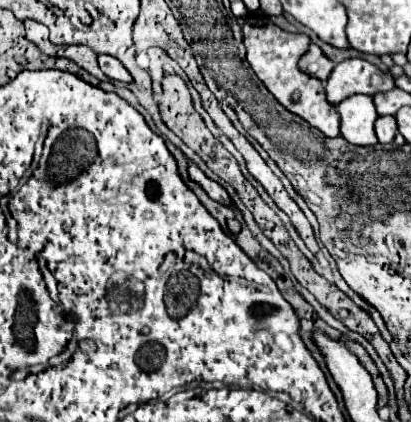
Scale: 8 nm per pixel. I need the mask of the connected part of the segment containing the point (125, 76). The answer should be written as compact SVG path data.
M99 56L99 68L111 78L111 80L119 80L119 82L131 82L133 76L129 74L129 70L113 56Z

